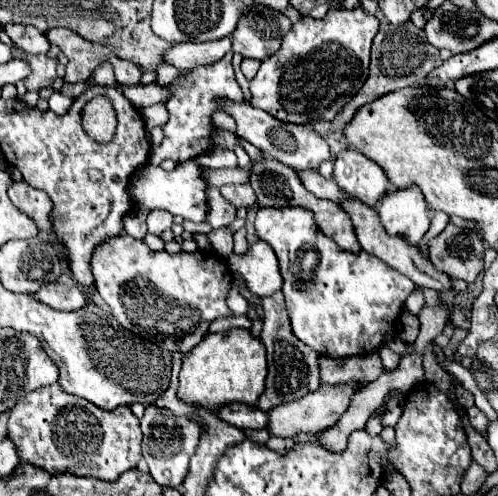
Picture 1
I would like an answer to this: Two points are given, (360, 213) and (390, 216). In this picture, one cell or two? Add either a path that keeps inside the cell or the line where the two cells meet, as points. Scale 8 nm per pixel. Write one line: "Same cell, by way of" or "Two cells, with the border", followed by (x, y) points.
Two cells, with the border (374, 207), (380, 216), (382, 227), (385, 228), (389, 236), (402, 238), (406, 240), (406, 243), (418, 247)

